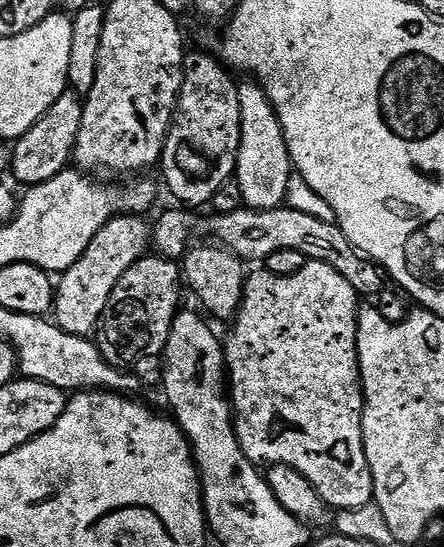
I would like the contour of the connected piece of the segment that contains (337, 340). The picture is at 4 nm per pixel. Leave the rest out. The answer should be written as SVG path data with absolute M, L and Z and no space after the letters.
M307 261L306 265L300 271L296 271L296 275L288 275L281 277L280 275L272 275L265 271L259 271L258 274L251 276L246 282L246 290L242 296L242 306L238 309L238 315L232 322L234 330L227 336L224 341L226 350L226 372L228 374L228 396L232 402L234 411L234 430L238 436L240 447L244 451L244 455L249 461L257 463L259 466L266 467L271 465L287 465L296 471L300 471L300 475L304 475L304 479L308 479L308 483L312 483L312 487L316 487L316 491L320 495L320 499L325 505L329 505L331 510L338 509L362 509L368 506L374 500L374 484L372 483L372 471L368 467L368 459L364 455L364 439L362 438L362 387L358 376L358 311L360 308L360 298L358 293L352 287L352 283L348 283L348 279L344 279L344 275L336 275L336 271L332 271L332 267L328 267L328 263L320 263L319 261Z

